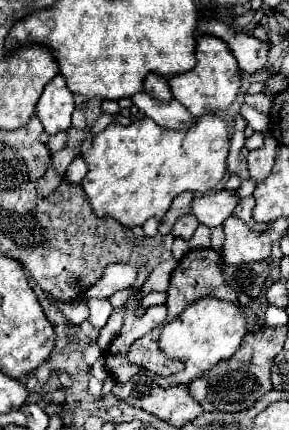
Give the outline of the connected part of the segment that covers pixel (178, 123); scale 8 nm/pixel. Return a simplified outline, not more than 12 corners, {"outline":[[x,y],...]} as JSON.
{"outline":[[137,92],[133,104],[163,128],[193,124],[189,110]]}

